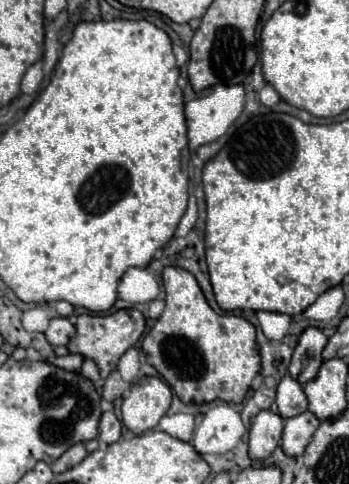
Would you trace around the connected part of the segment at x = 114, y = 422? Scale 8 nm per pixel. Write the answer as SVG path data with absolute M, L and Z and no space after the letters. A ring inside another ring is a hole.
M104 412L102 414L98 430L100 430L98 440L104 442L104 444L118 442L120 440L120 434L122 434L122 426L120 426L120 422L118 422L118 418L116 418L114 412Z

